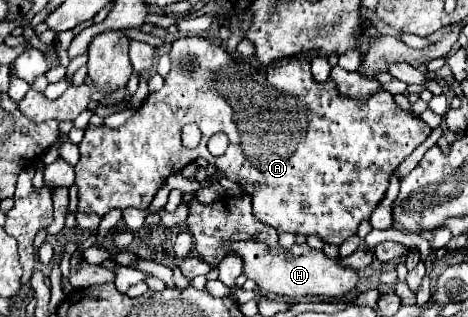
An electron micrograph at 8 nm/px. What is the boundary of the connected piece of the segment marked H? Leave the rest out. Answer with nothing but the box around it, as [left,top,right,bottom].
[225,240,359,300]

